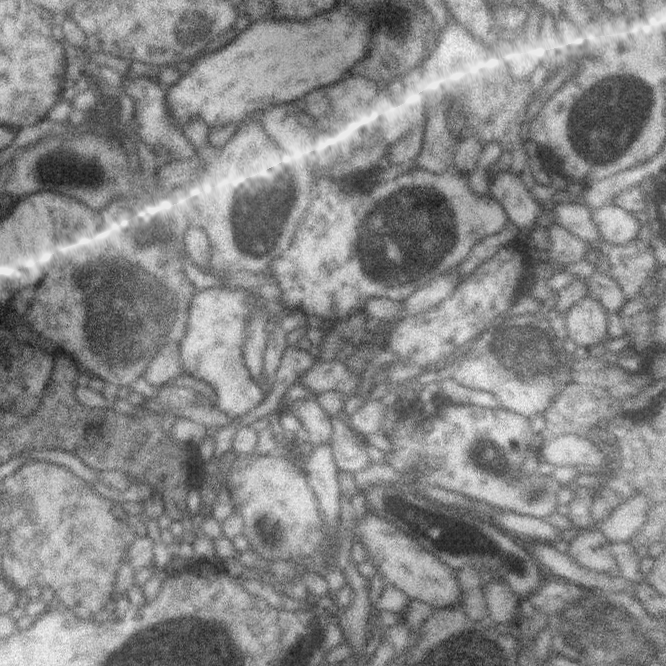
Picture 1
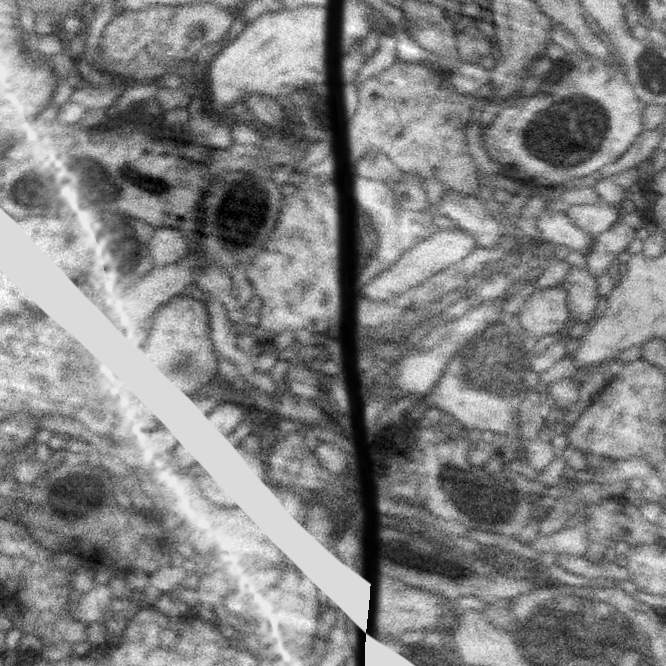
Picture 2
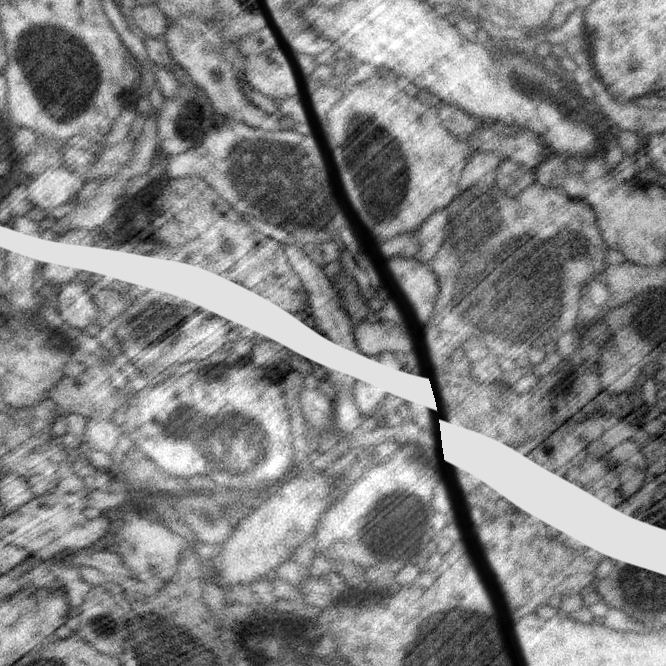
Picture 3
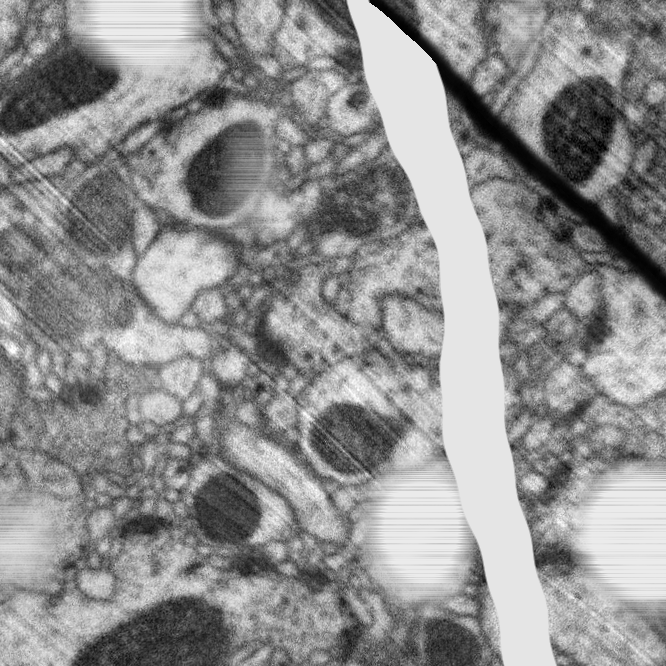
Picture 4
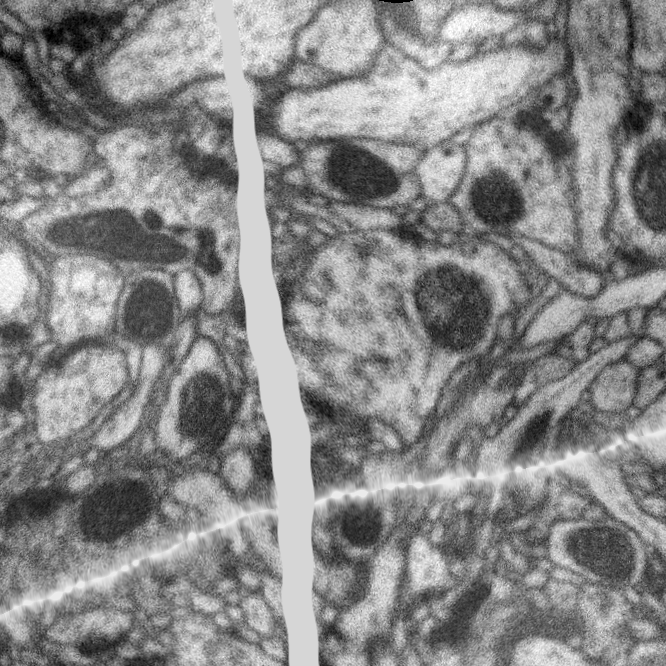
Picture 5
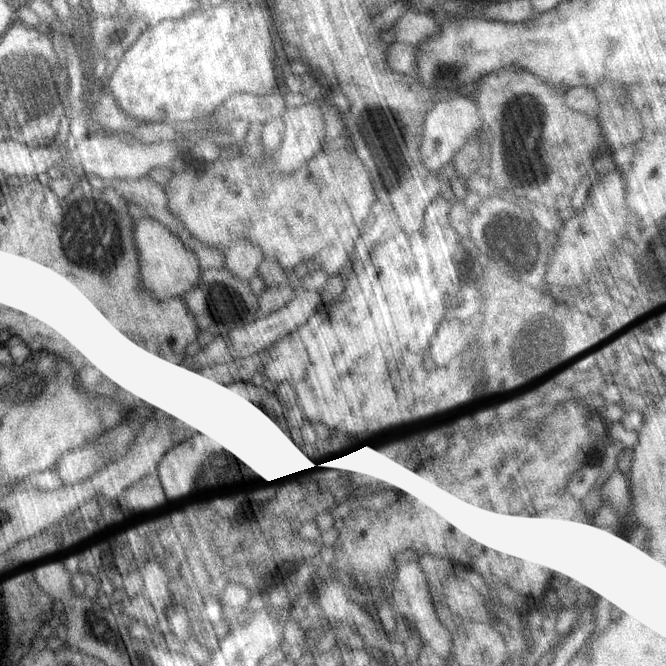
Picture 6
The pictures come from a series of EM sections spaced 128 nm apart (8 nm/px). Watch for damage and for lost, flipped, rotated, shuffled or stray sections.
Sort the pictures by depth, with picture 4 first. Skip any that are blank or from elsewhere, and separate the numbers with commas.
4, 3, 1, 2, 5, 6

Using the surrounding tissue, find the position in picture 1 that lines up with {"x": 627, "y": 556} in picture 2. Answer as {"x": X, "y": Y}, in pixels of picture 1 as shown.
{"x": 659, "y": 557}

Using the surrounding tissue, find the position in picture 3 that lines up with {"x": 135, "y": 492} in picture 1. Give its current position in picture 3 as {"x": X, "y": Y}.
{"x": 481, "y": 499}

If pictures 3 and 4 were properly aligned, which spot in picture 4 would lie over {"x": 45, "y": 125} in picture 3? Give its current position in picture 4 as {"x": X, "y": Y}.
{"x": 597, "y": 177}

